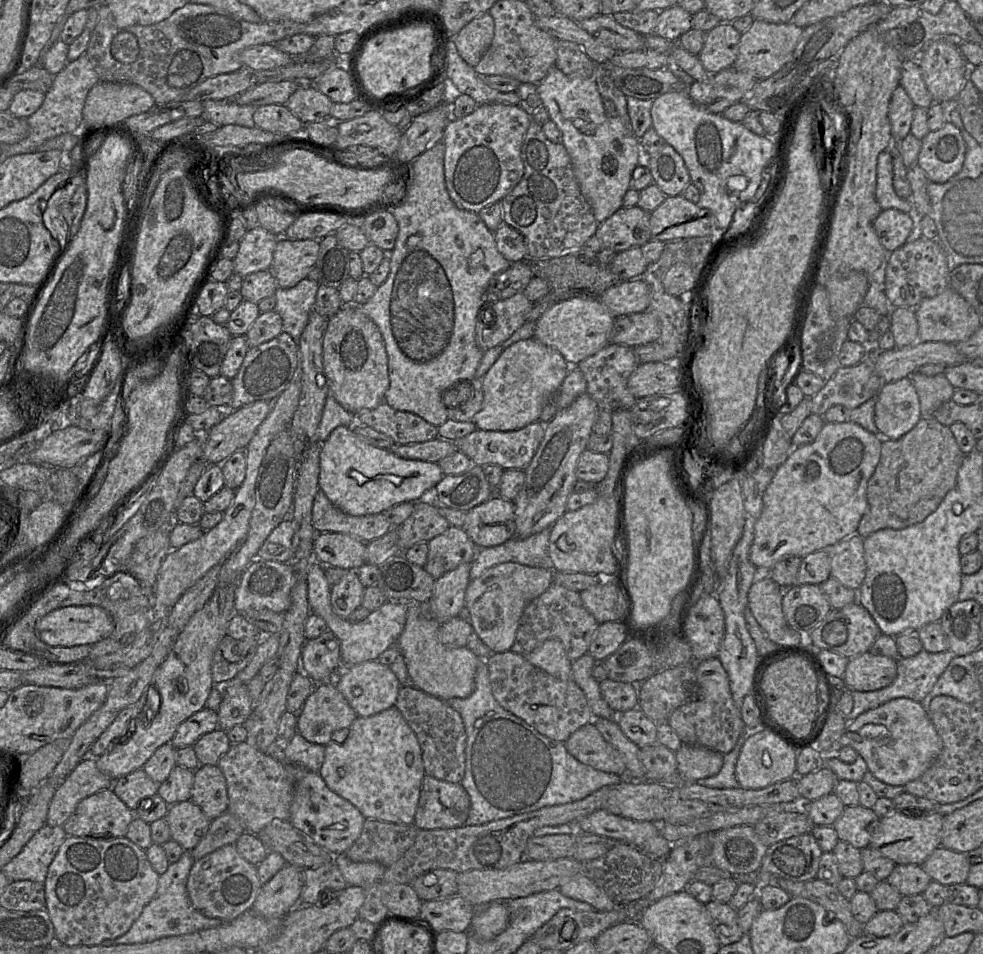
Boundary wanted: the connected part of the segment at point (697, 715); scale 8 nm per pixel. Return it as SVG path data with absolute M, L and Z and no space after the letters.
M718 658L695 663L695 674L699 682L699 697L696 701L677 708L667 723L674 729L682 744L698 745L725 755L745 733L741 711L732 699L728 675Z

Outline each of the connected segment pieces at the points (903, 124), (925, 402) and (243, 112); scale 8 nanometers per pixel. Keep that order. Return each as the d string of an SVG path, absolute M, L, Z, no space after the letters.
M898 86L892 93L888 118L894 141L901 141L911 130L914 104L902 86Z
M916 371L908 378L917 392L922 417L933 417L935 411L951 400L954 393L955 388L943 374L925 376Z
M232 99L202 101L203 113L201 117L218 127L224 125L239 125L254 127L253 115L257 107L253 105L239 105Z

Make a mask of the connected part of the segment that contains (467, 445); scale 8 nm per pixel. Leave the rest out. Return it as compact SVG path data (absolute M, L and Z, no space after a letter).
M536 421L519 430L490 431L476 429L473 433L455 442L458 451L467 455L473 465L485 466L496 464L504 470L523 470L529 466L545 436L545 424Z

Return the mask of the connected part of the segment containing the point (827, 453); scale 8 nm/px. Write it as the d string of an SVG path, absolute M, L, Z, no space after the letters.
M825 423L817 438L808 445L792 448L788 459L777 469L763 495L763 510L755 524L750 561L759 571L769 571L782 558L807 555L827 549L844 538L856 534L867 509L867 482L880 458L882 438L858 424Z

